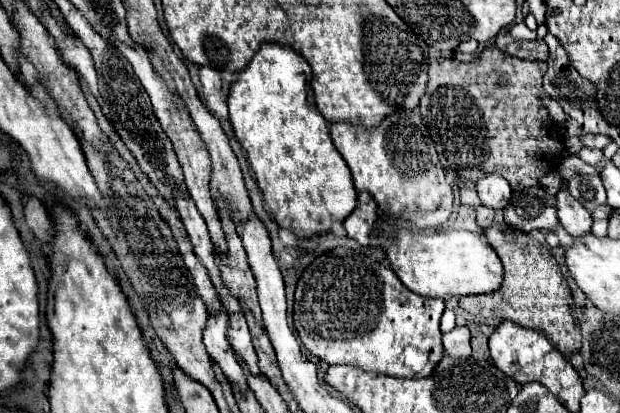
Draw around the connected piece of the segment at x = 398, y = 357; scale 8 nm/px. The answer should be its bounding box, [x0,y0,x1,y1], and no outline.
[293,247,443,379]

